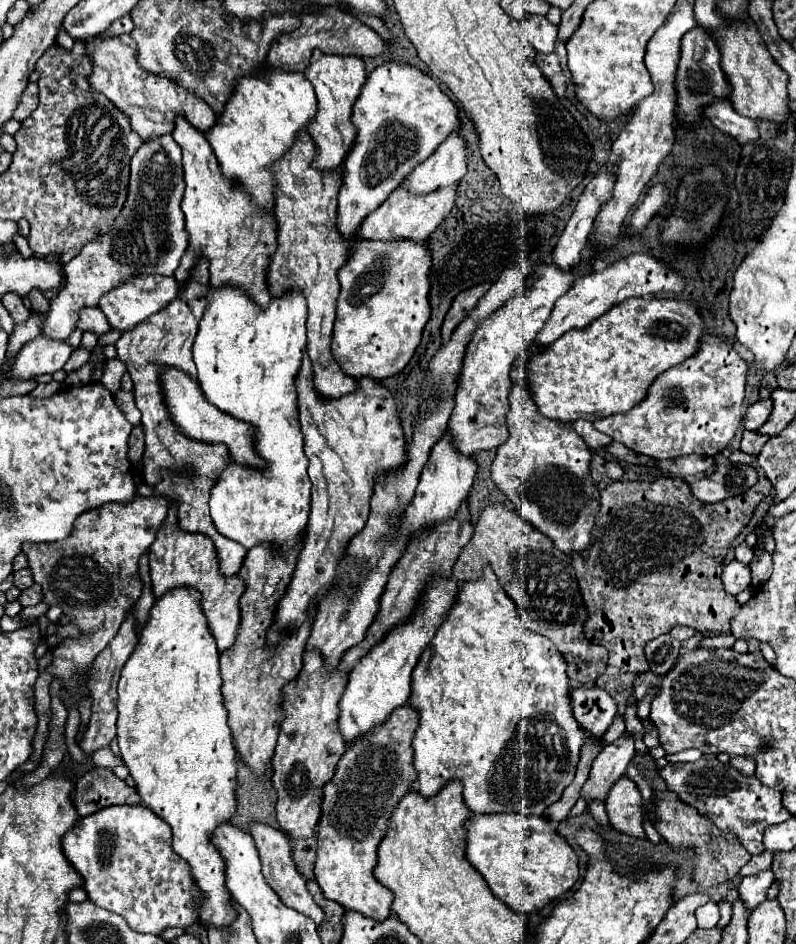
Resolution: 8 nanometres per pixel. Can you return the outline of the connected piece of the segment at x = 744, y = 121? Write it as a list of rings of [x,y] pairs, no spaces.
[[[715,100],[713,104],[709,104],[705,108],[705,116],[721,132],[733,136],[741,146],[743,144],[749,144],[749,142],[755,142],[759,138],[757,124],[751,118],[745,118],[745,116],[737,114],[733,110],[731,102],[727,102],[727,100]]]

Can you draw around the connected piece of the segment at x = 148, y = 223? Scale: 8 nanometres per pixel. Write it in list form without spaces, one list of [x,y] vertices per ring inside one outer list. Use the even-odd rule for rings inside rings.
[[[171,134],[153,138],[153,142],[143,142],[141,148],[135,152],[135,158],[131,160],[129,196],[127,196],[127,202],[125,202],[121,214],[115,218],[113,228],[107,234],[101,234],[95,240],[89,240],[83,246],[81,254],[63,266],[67,280],[65,280],[63,290],[49,302],[51,308],[49,308],[45,326],[43,326],[45,336],[57,338],[57,340],[67,340],[75,328],[81,308],[97,306],[97,302],[103,294],[125,284],[125,280],[129,276],[135,276],[135,274],[173,276],[173,272],[179,266],[179,260],[185,254],[187,244],[189,244],[189,238],[187,238],[189,234],[185,230],[185,220],[183,220],[183,212],[181,212],[183,190],[185,190],[185,182],[183,182],[183,166],[181,166],[181,148],[171,138]]]

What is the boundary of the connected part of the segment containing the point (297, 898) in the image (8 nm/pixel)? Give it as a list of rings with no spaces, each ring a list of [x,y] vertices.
[[[251,822],[249,826],[251,830],[251,836],[255,838],[255,844],[257,844],[257,850],[259,850],[259,858],[261,858],[261,864],[263,864],[263,876],[267,880],[267,884],[279,894],[279,898],[295,908],[297,912],[309,916],[315,920],[315,924],[321,924],[323,920],[323,910],[313,902],[309,890],[307,890],[307,880],[305,876],[299,874],[293,858],[291,858],[291,844],[289,844],[289,836],[283,832],[283,830],[277,830],[277,828],[271,828],[263,822]]]

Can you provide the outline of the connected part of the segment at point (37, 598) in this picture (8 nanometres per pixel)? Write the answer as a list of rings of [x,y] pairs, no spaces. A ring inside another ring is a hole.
[[[37,584],[29,586],[29,588],[23,590],[21,596],[19,596],[21,606],[35,606],[35,604],[39,604],[41,600],[43,600],[43,592],[41,592],[41,586],[37,586]]]

